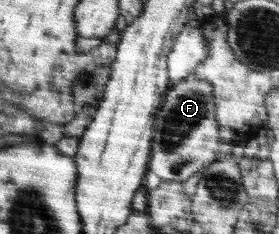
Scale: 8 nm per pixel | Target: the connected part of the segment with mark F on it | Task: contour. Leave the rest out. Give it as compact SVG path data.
M194 74L174 83L174 89L170 89L165 104L157 115L157 133L153 141L153 155L150 156L150 171L160 179L182 183L194 173L204 171L206 165L220 159L213 96L212 85Z

